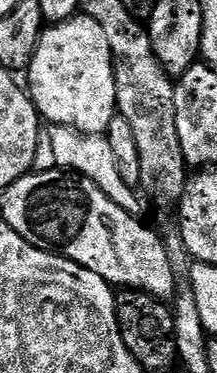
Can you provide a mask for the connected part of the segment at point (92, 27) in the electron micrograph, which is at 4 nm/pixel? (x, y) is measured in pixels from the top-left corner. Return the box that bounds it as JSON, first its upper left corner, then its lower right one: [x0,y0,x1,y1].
[27,16,118,135]

